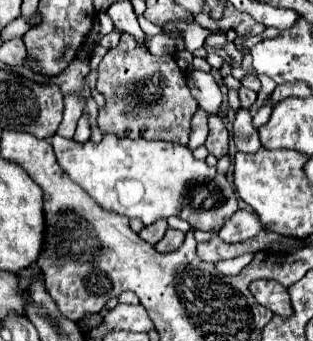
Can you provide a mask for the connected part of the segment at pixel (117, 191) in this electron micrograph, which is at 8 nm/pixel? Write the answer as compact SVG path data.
M113 134L103 136L99 144L91 140L77 144L61 136L51 138L59 166L77 182L103 210L139 218L153 224L159 218L179 216L195 230L217 232L237 212L237 194L223 172L197 160L187 146L175 142L129 140Z

